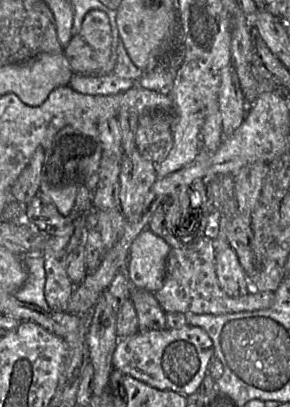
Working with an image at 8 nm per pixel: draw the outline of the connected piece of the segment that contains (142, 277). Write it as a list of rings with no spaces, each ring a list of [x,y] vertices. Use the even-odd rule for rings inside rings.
[[[147,229],[133,241],[125,267],[130,283],[155,293],[164,282],[166,262],[171,247]]]

